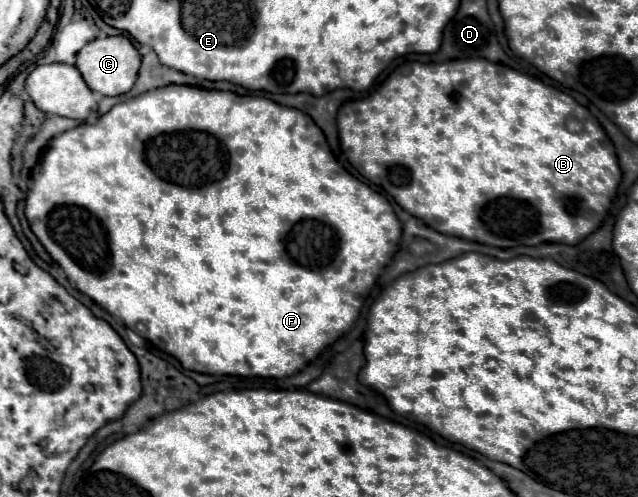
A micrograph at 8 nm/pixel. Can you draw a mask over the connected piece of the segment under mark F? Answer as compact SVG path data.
M168 84L120 102L102 114L96 122L92 120L54 136L38 164L32 168L32 186L26 196L24 214L32 232L52 256L52 260L62 266L68 280L72 280L80 292L90 296L114 318L122 320L130 330L150 340L156 348L178 358L186 370L246 378L292 376L310 360L314 360L326 346L334 344L342 334L346 334L352 328L366 294L380 276L378 272L384 270L388 260L396 254L398 238L402 234L402 224L396 218L390 202L382 194L374 192L368 184L352 178L336 162L322 130L308 114L296 108L280 106L262 96L240 96L234 92L204 90L178 84Z

